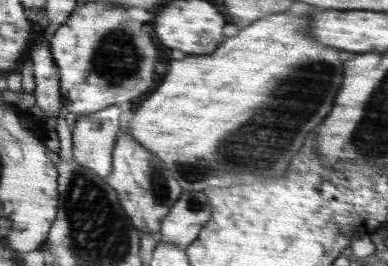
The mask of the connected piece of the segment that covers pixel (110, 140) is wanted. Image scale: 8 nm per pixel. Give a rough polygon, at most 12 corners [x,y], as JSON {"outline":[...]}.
{"outline":[[119,105],[78,116],[73,159],[106,179]]}

